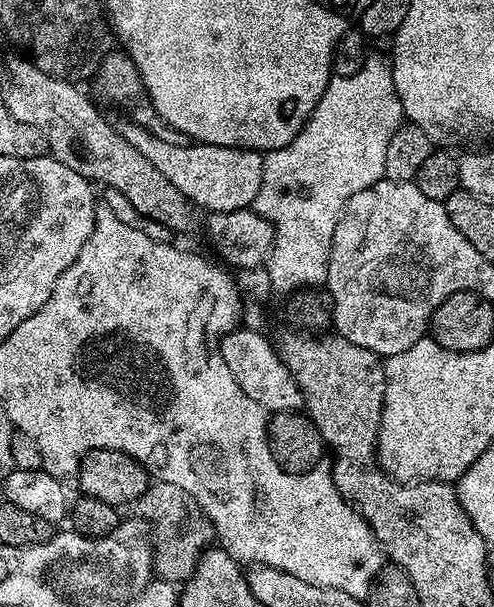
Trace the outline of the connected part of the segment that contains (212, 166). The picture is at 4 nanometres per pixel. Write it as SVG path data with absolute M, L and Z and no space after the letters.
M133 119L117 121L116 127L129 144L136 146L184 198L192 202L195 209L206 208L211 212L230 212L233 208L250 208L256 194L260 194L260 182L264 174L263 153L251 152L249 148L225 148L192 142L188 146L171 146L160 142L148 130L144 130Z

